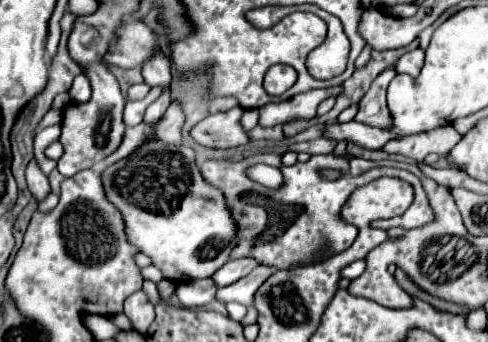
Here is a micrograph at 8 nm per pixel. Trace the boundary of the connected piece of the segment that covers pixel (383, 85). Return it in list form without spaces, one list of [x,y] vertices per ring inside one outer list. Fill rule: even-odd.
[[[389,68],[375,78],[369,92],[359,102],[359,112],[355,116],[357,122],[365,122],[365,124],[371,124],[371,126],[379,126],[379,128],[391,126],[391,114],[389,114],[389,108],[387,108],[385,92],[387,92],[389,82],[395,76],[397,76],[397,72],[393,68]]]

